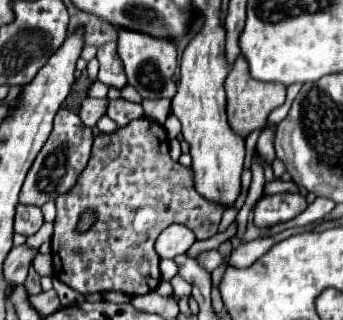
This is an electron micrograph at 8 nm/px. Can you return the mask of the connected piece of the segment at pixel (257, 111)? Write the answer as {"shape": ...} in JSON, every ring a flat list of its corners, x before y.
{"shape":[[239,56,235,60,235,64,233,64,233,68,231,68,231,72,229,72,227,80,225,80,225,92,227,92,227,118,229,118,229,124,243,138,249,132,261,128,267,122,269,112,285,102,285,86,267,84,267,82,251,78,245,56]]}

